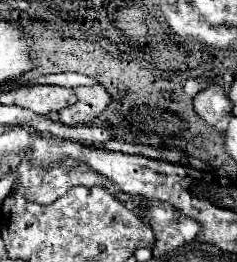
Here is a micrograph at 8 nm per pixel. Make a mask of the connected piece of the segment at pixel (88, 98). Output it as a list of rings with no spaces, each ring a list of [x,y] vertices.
[[[103,85],[93,87],[77,87],[75,89],[79,101],[59,112],[59,121],[63,125],[85,125],[99,117],[105,107],[111,103],[111,95]]]

